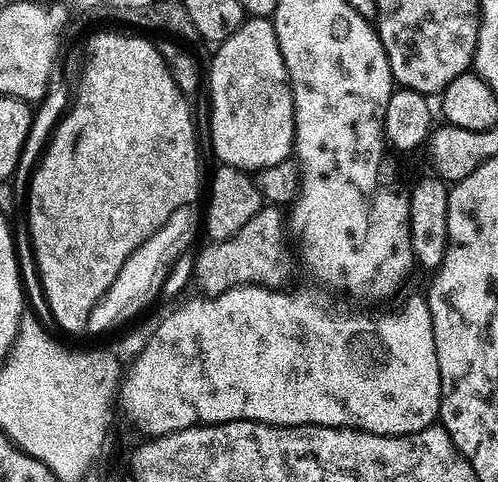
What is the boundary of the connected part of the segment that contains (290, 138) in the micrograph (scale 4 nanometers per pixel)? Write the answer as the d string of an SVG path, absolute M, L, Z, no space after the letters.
M251 16L249 19L243 20L242 24L233 33L228 34L215 49L218 50L215 51L214 58L210 61L210 73L208 69L208 89L210 85L210 145L214 148L215 155L219 157L217 160L223 165L232 165L237 169L247 171L261 171L287 160L294 148L294 92L290 86L290 76L286 70L286 64L280 55L273 20Z

